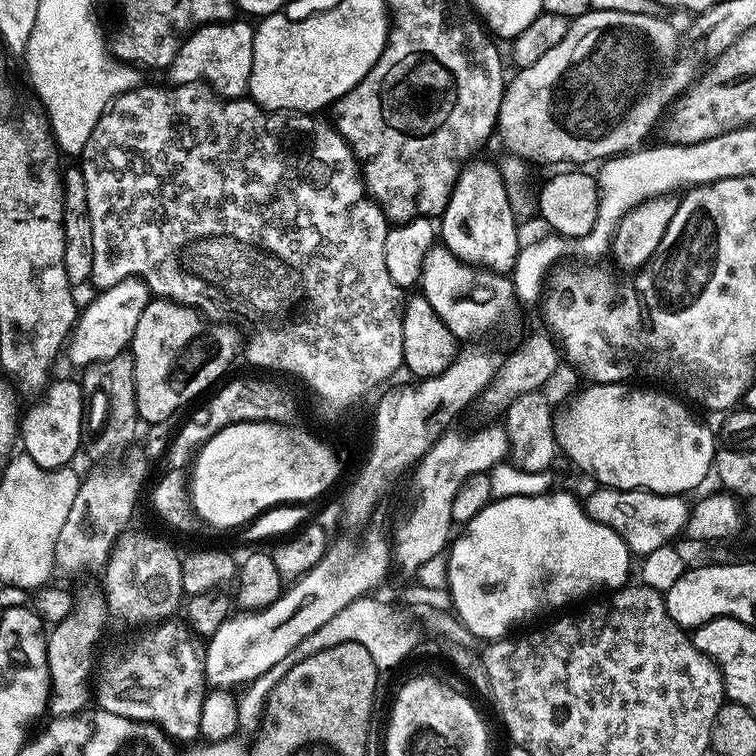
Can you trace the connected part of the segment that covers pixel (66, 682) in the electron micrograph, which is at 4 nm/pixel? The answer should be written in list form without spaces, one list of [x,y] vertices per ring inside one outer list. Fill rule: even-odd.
[[[99,583],[88,584],[72,601],[72,612],[62,622],[53,625],[47,635],[47,664],[51,678],[49,689],[49,711],[55,717],[72,716],[81,713],[91,699],[90,681],[94,672],[94,644],[101,639],[104,618],[108,613],[108,603]]]

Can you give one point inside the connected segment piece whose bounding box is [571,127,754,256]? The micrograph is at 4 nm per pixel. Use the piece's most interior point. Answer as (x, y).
(624, 181)

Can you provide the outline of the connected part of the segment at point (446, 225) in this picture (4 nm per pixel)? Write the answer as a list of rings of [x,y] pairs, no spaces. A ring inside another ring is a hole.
[[[472,162],[461,171],[450,202],[438,220],[438,236],[464,264],[489,272],[508,274],[516,267],[522,239],[516,233],[518,217],[511,208],[504,173],[492,164]]]

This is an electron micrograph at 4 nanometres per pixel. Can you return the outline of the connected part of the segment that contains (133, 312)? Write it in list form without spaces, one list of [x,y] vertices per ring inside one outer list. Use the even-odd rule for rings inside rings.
[[[140,278],[120,280],[114,286],[97,291],[95,295],[85,308],[83,305],[66,348],[69,358],[76,364],[95,366],[121,355],[131,345],[138,318],[142,318],[142,310],[146,310],[150,299],[148,285]]]

